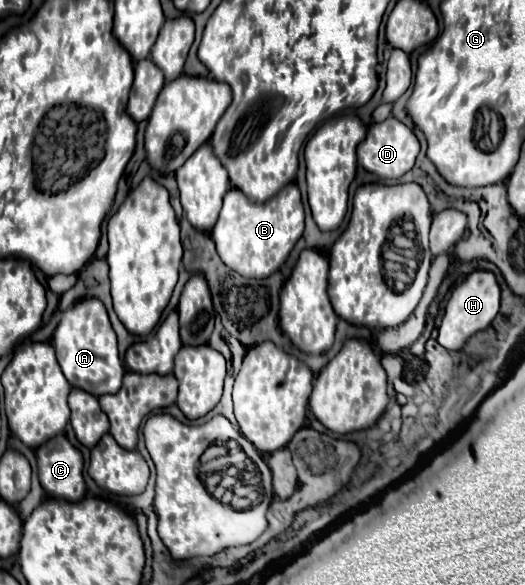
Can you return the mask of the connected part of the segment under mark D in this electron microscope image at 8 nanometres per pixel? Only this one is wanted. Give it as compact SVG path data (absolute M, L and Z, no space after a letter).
M388 116L384 122L370 124L368 134L364 142L360 142L356 152L358 152L358 164L364 166L368 172L380 178L400 178L404 172L408 172L414 166L414 160L420 152L420 144L408 126L404 126L394 116Z

